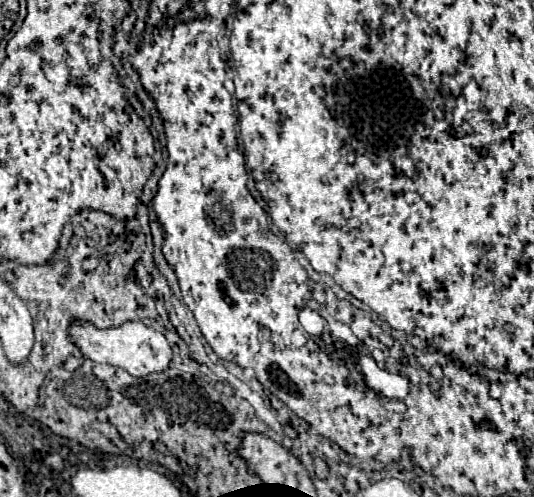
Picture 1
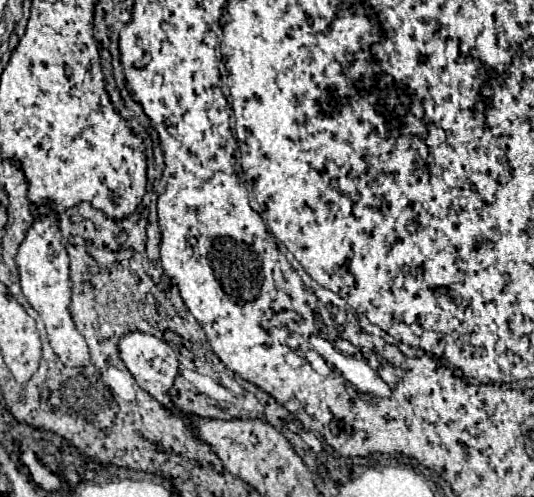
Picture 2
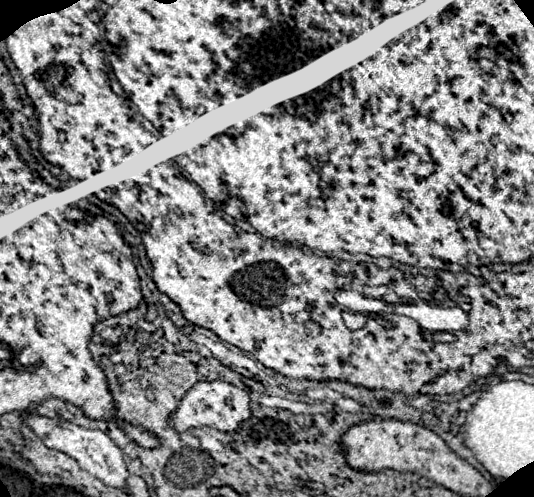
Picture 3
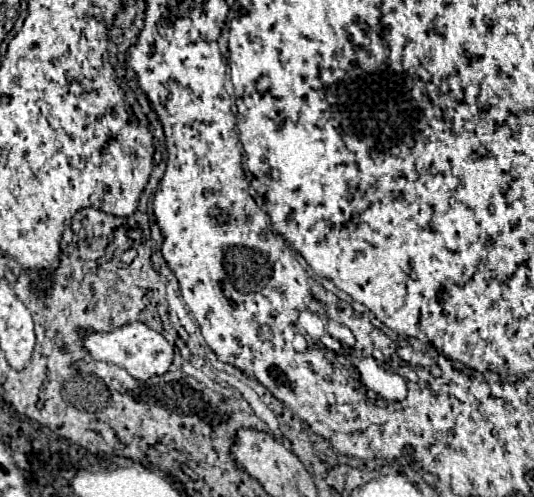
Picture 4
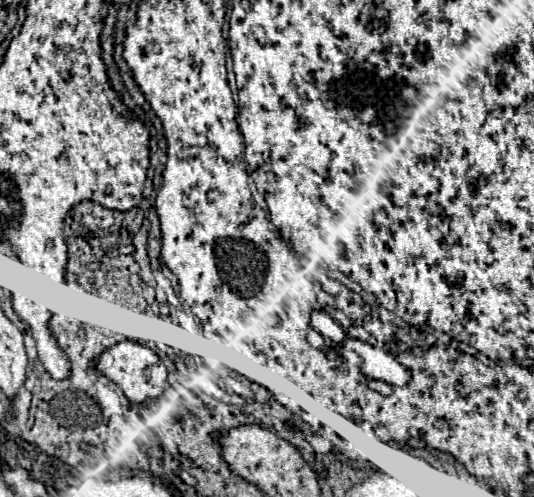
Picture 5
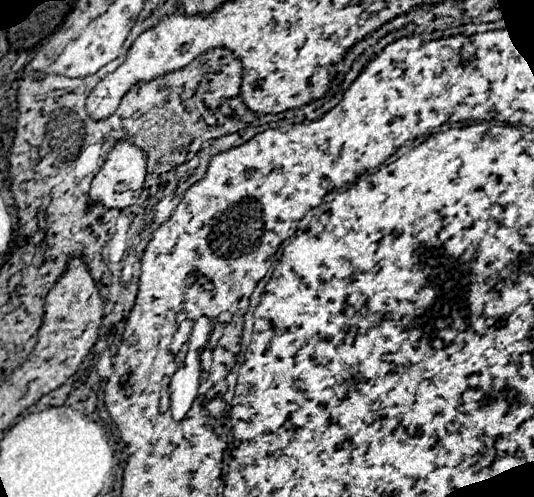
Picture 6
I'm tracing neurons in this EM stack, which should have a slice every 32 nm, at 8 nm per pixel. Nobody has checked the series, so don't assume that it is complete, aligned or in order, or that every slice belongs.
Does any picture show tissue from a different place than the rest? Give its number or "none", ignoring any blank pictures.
none

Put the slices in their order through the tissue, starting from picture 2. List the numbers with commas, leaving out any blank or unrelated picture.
2, 6, 5, 3, 4, 1

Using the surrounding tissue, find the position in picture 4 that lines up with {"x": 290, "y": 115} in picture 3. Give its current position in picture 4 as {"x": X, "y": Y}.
{"x": 357, "y": 136}

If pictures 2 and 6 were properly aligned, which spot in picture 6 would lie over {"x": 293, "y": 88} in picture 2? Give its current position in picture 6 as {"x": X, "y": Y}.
{"x": 426, "y": 213}

